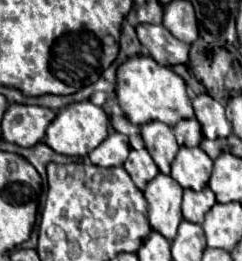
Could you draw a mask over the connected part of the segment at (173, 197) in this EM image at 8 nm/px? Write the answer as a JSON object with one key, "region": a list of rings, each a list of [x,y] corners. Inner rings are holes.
{"region":[[[158,173],[146,187],[144,197],[150,205],[148,219],[154,231],[162,233],[168,241],[176,237],[178,225],[182,223],[182,187],[170,179],[170,175]]]}

